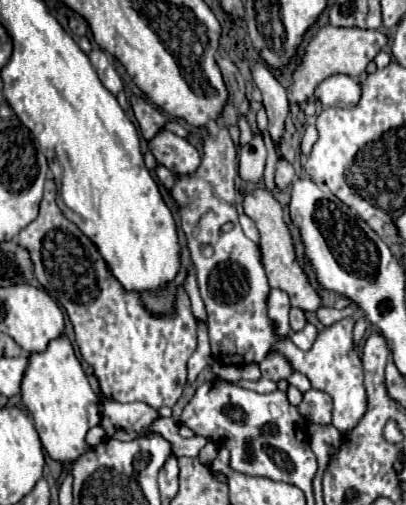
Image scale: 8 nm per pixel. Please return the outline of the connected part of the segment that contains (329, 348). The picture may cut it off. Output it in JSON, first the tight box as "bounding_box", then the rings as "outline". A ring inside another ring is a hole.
{"bounding_box":[281,317,365,435],"outline":[[[345,317],[329,327],[323,327],[317,333],[317,339],[309,351],[301,351],[289,339],[285,339],[285,343],[281,343],[281,351],[285,351],[285,357],[289,359],[291,367],[295,371],[303,373],[311,381],[313,389],[319,389],[319,391],[325,391],[331,395],[331,399],[333,399],[333,425],[343,435],[349,433],[357,425],[357,419],[361,419],[361,415],[365,413],[363,367],[361,367],[361,359],[353,351],[353,337],[351,337],[353,325],[355,325],[355,319]]]}

